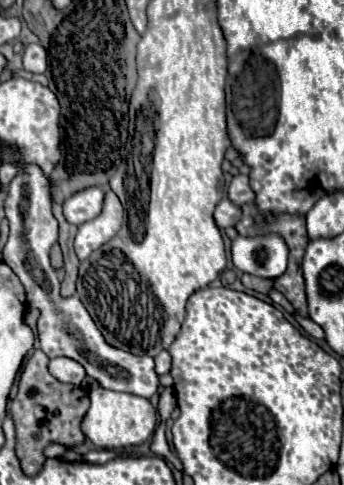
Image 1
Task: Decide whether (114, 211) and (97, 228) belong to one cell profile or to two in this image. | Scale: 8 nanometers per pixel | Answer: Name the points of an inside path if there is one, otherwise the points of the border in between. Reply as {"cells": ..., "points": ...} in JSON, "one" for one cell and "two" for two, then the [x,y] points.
{"cells":"one","points":[[104,222]]}

